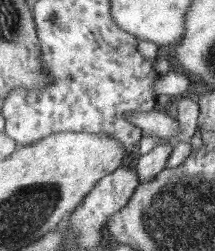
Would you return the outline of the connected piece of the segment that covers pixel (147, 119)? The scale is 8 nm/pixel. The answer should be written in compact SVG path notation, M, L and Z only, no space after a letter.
M158 110L142 112L141 114L127 114L127 120L141 129L142 135L148 138L170 137L179 134L179 125L172 116Z

